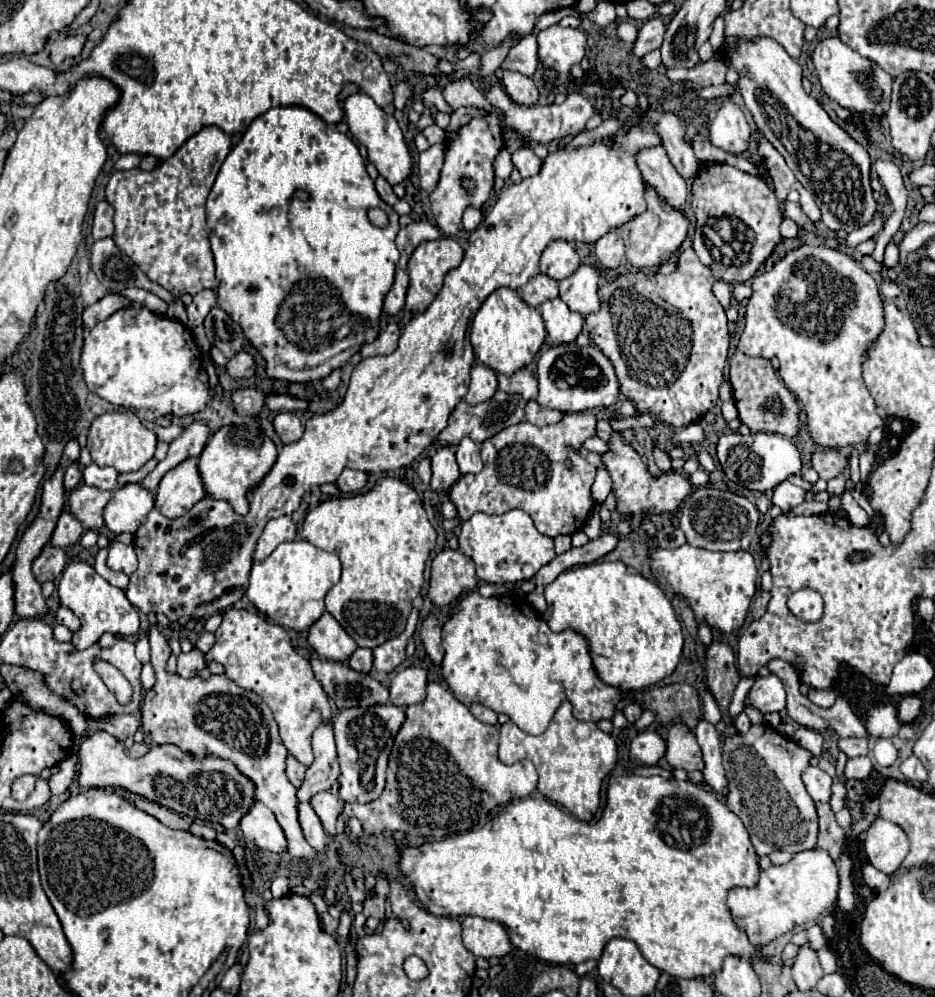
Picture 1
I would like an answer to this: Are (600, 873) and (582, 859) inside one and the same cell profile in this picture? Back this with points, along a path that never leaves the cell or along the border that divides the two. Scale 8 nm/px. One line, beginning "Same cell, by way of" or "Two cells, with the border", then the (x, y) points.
Same cell, by way of (592, 866)

